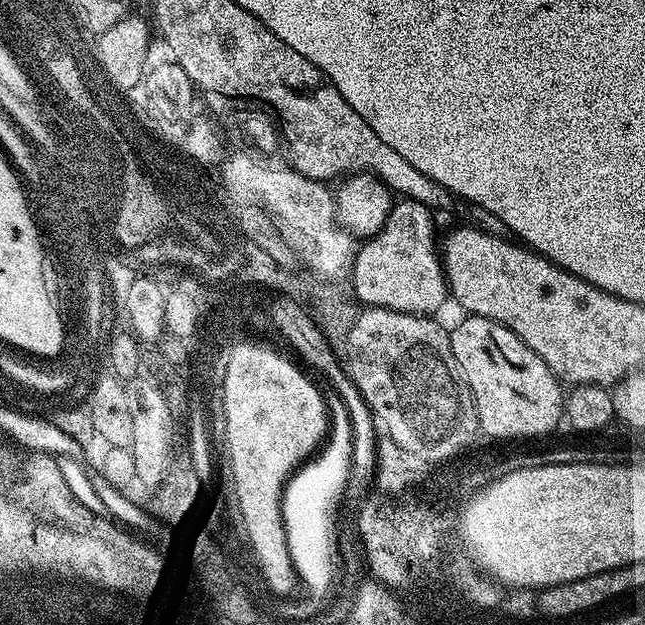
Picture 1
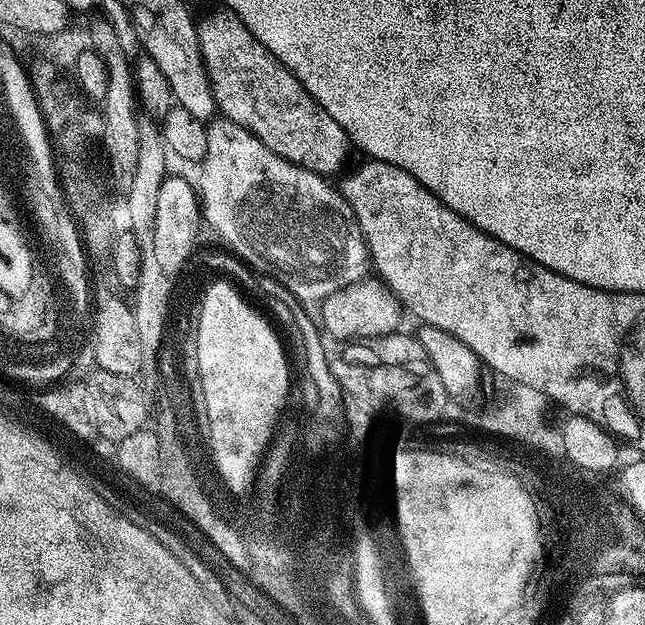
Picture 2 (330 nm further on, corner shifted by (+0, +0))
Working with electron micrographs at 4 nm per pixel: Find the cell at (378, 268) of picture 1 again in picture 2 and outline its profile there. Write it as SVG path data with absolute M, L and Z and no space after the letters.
M365 278L350 286L342 286L342 290L334 290L326 299L319 301L321 329L334 338L351 342L353 340L369 340L371 336L391 336L400 324L402 305L398 297L389 290L379 278Z

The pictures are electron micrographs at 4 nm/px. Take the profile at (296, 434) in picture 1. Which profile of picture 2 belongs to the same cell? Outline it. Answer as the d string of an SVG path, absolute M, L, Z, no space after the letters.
M215 284L212 287L212 292L206 293L206 299L204 299L204 310L203 310L203 319L200 320L200 368L204 368L204 397L206 398L206 418L208 419L208 424L213 429L212 430L212 445L214 445L214 458L215 460L220 460L220 472L224 476L228 476L228 482L232 483L237 490L244 489L244 484L254 484L254 481L257 479L257 471L261 466L262 457L265 455L266 449L269 447L270 441L268 439L272 436L272 427L276 424L276 419L280 416L280 411L284 408L284 399L288 396L288 360L284 357L284 348L280 345L280 340L276 337L276 332L259 316L256 312L248 312L248 308L244 304L240 304L242 300L241 293L236 292L232 288L227 288L224 284Z

